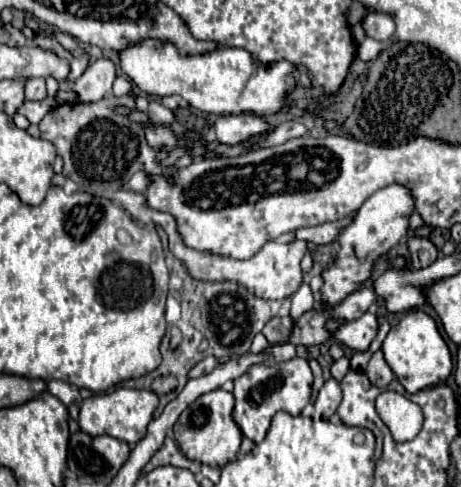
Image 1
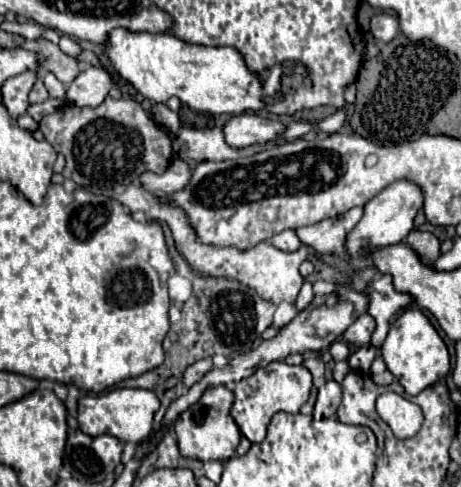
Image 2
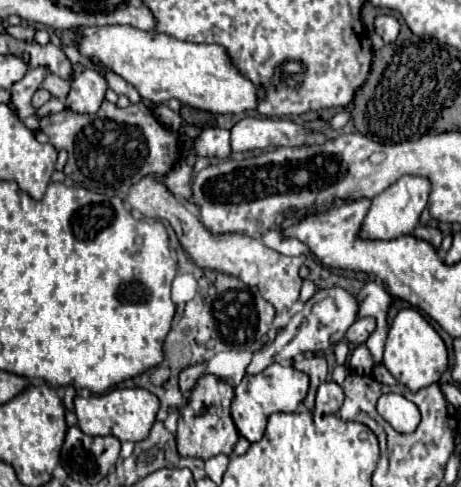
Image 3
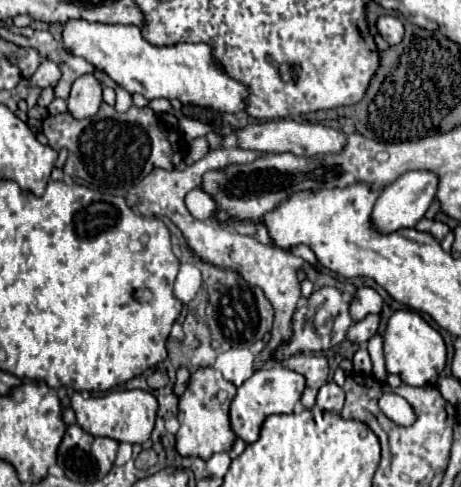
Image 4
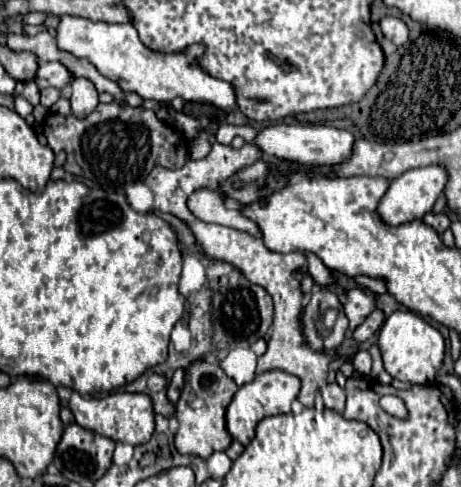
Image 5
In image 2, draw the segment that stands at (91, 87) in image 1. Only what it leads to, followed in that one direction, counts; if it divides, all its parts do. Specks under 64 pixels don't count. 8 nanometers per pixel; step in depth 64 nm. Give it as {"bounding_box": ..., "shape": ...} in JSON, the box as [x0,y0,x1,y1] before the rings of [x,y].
{"bounding_box":[66,66,112,108],"shape":[[[86,66],[68,86],[66,102],[74,106],[96,108],[110,92],[112,76],[102,66]]]}

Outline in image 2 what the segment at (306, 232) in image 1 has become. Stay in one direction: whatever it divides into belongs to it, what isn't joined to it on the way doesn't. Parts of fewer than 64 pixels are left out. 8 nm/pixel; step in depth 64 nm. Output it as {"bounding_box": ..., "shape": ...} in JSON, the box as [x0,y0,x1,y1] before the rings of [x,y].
{"bounding_box":[296,206,362,254],"shape":[[[358,206],[348,210],[342,216],[322,220],[312,226],[302,226],[296,230],[296,234],[302,244],[312,246],[320,254],[334,254],[334,252],[346,254],[346,248],[344,248],[346,234],[358,224],[360,218],[362,218],[362,208]]]}

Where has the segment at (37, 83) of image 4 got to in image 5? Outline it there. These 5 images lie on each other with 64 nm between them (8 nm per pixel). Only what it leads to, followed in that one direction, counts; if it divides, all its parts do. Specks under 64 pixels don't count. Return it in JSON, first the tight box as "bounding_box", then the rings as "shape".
{"bounding_box":[34,62,72,90],"shape":[[[46,62],[46,64],[42,64],[38,68],[34,82],[38,84],[38,88],[54,86],[54,88],[62,90],[64,86],[72,84],[72,76],[70,76],[70,72],[60,62]]]}

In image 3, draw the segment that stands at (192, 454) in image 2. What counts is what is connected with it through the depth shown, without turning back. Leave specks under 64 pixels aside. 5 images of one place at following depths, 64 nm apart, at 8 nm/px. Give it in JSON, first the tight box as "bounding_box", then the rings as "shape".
{"bounding_box":[176,374,240,460],"shape":[[[204,374],[198,378],[194,390],[190,392],[188,402],[182,406],[180,418],[178,418],[178,432],[176,432],[176,442],[178,442],[178,452],[180,456],[194,456],[208,460],[218,454],[230,456],[240,434],[238,428],[234,426],[234,420],[230,416],[230,402],[234,398],[234,388],[226,382],[222,382],[214,374]]]}

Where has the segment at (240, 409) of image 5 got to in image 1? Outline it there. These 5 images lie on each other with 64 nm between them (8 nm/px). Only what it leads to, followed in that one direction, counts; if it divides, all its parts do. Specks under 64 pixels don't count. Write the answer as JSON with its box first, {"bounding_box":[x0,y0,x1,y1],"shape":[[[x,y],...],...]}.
{"bounding_box":[234,356,312,444],"shape":[[[296,356],[286,362],[276,362],[268,358],[260,364],[252,364],[252,368],[248,368],[244,376],[234,380],[234,398],[236,398],[234,422],[238,424],[238,428],[246,438],[258,444],[264,440],[270,420],[276,412],[284,410],[292,416],[298,416],[302,408],[310,402],[310,394],[312,394],[312,370],[308,366],[308,360]]]}

